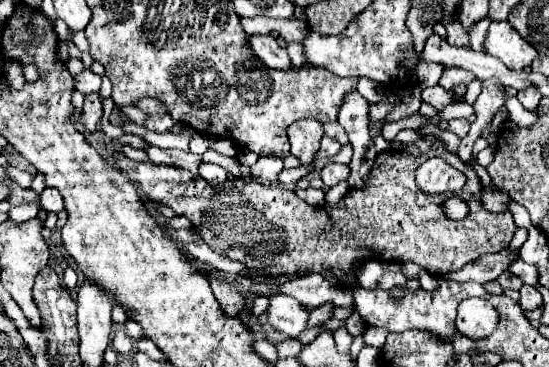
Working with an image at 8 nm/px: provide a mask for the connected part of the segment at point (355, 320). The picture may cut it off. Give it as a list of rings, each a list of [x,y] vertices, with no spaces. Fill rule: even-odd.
[[[353,309],[345,321],[345,329],[347,331],[363,331],[363,327],[365,327],[365,321],[361,319],[361,315],[357,315],[357,309]]]

